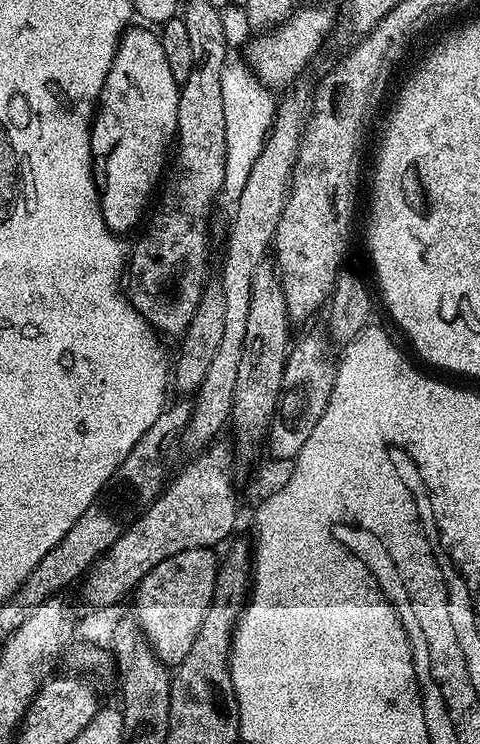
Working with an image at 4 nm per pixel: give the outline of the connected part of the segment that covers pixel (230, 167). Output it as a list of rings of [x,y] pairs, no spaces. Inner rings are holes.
[[[230,60],[222,72],[222,106],[226,115],[226,177],[225,195],[235,200],[242,194],[258,155],[264,149],[265,138],[276,115],[276,100],[271,91],[253,74],[245,61]]]

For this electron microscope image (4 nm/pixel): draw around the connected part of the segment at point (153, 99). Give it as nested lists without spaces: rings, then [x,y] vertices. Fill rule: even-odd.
[[[129,27],[120,37],[110,74],[106,74],[104,88],[98,93],[98,107],[92,122],[92,170],[96,178],[96,191],[100,193],[102,218],[109,230],[117,234],[125,234],[139,222],[156,183],[157,188],[161,183],[170,160],[170,149],[176,139],[178,122],[180,84],[174,74],[170,74],[170,65],[166,63],[159,35],[151,27],[136,27]]]

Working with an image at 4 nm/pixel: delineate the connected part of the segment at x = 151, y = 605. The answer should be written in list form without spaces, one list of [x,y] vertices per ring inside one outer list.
[[[211,548],[182,550],[182,554],[174,554],[166,558],[166,562],[158,562],[158,566],[154,566],[154,570],[150,570],[150,574],[146,574],[146,578],[142,578],[134,590],[136,624],[156,657],[164,664],[180,664],[182,658],[186,658],[190,646],[194,646],[194,638],[198,638],[202,618],[212,601],[216,585],[216,554]]]

